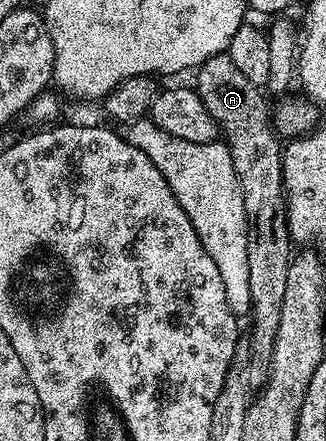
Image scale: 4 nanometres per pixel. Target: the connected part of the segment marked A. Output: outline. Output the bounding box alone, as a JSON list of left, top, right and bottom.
[192,52,292,385]

